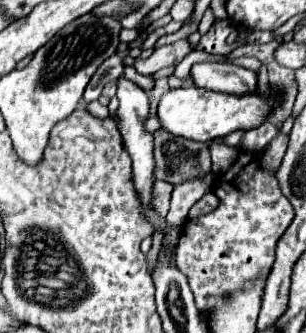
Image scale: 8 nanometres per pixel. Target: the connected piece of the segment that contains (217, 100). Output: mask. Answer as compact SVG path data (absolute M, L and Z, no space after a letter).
M180 87L180 89L168 89L158 103L158 119L162 129L170 131L172 135L194 139L194 141L212 141L216 137L226 137L228 133L236 129L254 129L258 127L264 117L270 113L270 109L276 105L278 99L264 99L260 95L222 95L216 91L206 91L202 87Z

